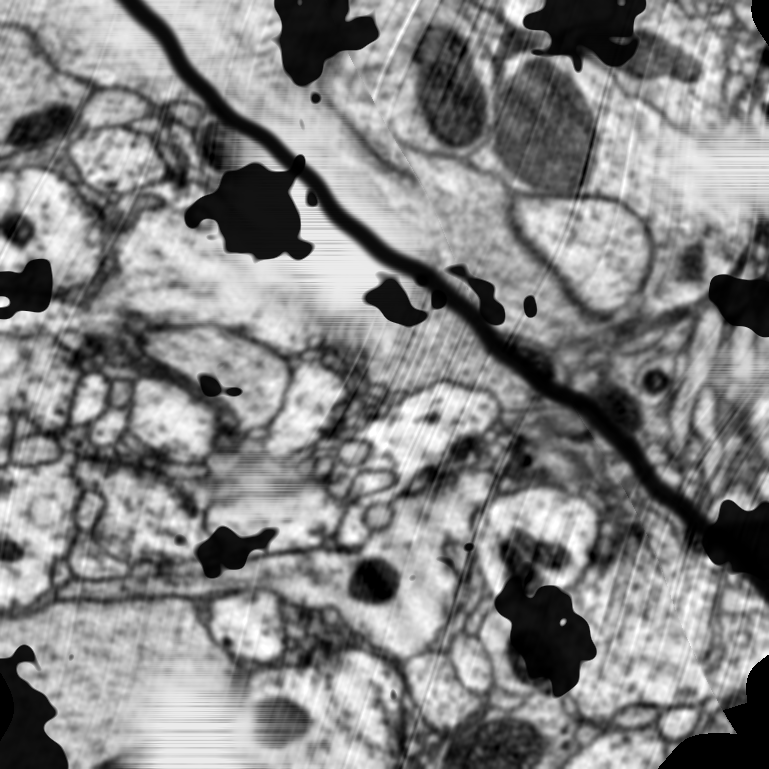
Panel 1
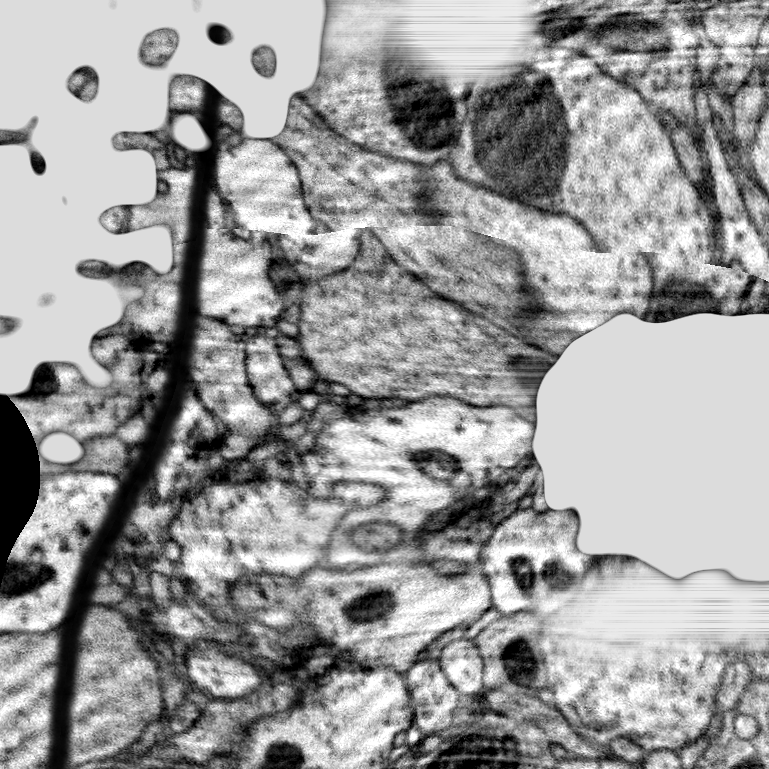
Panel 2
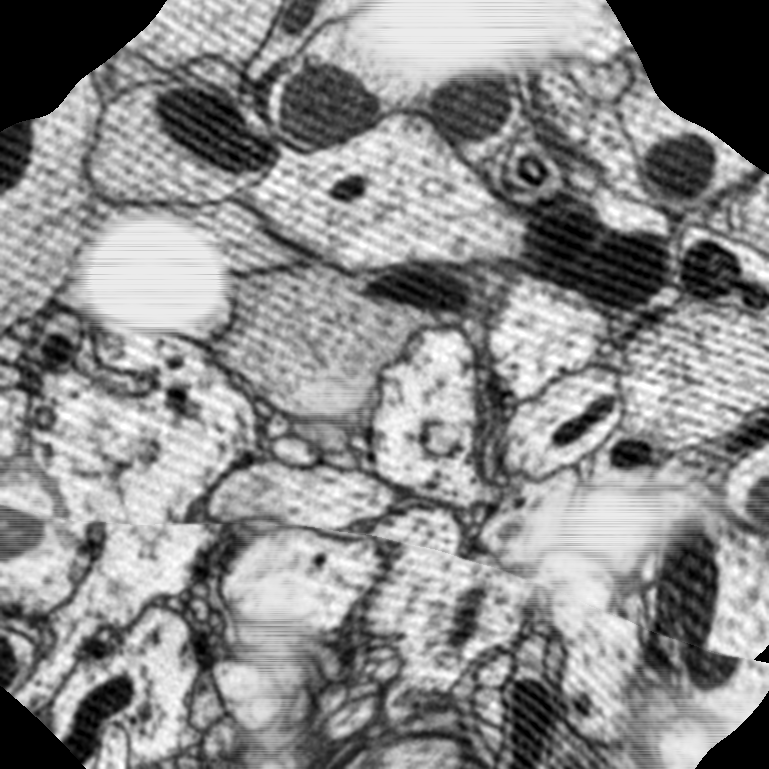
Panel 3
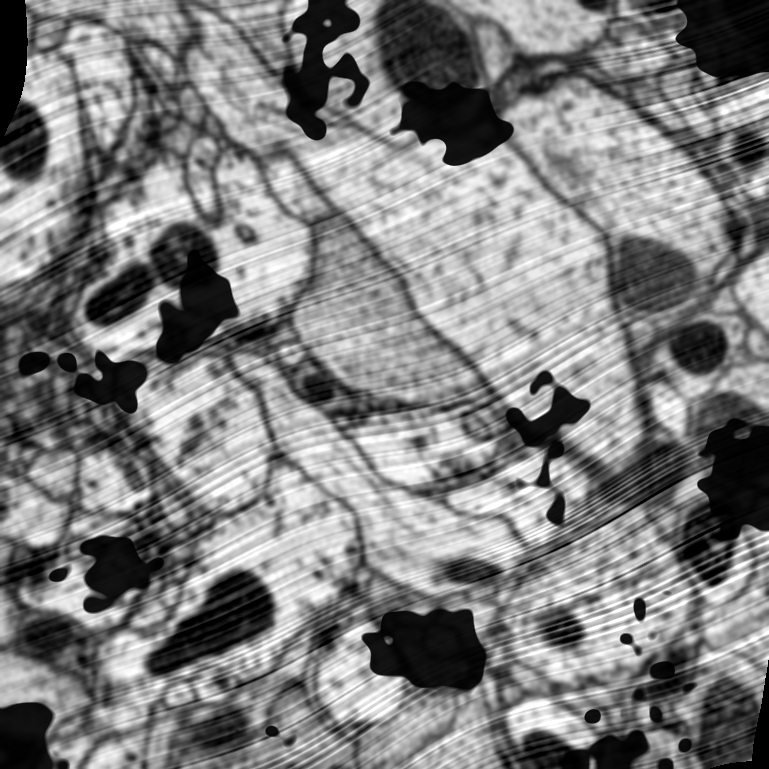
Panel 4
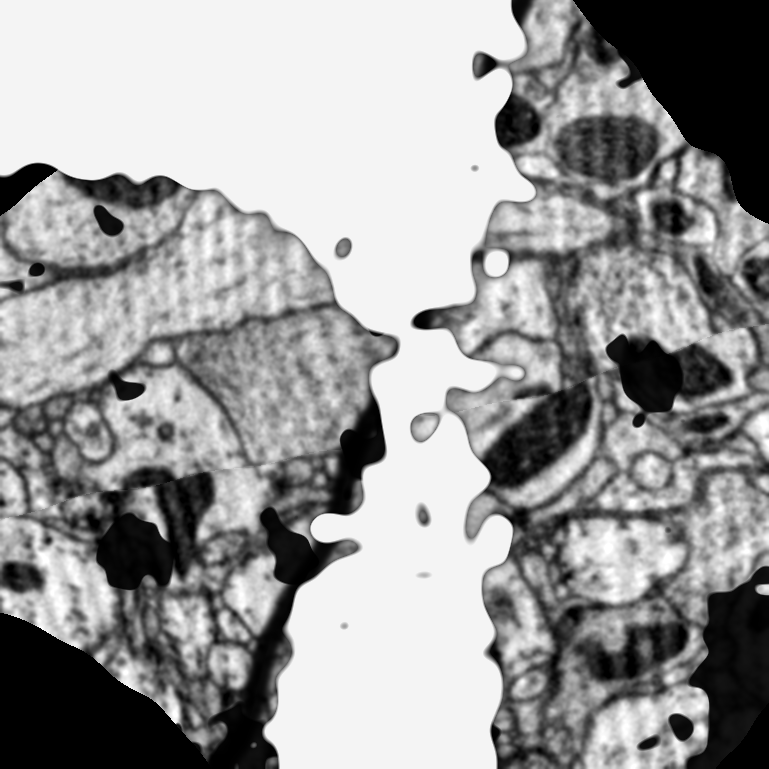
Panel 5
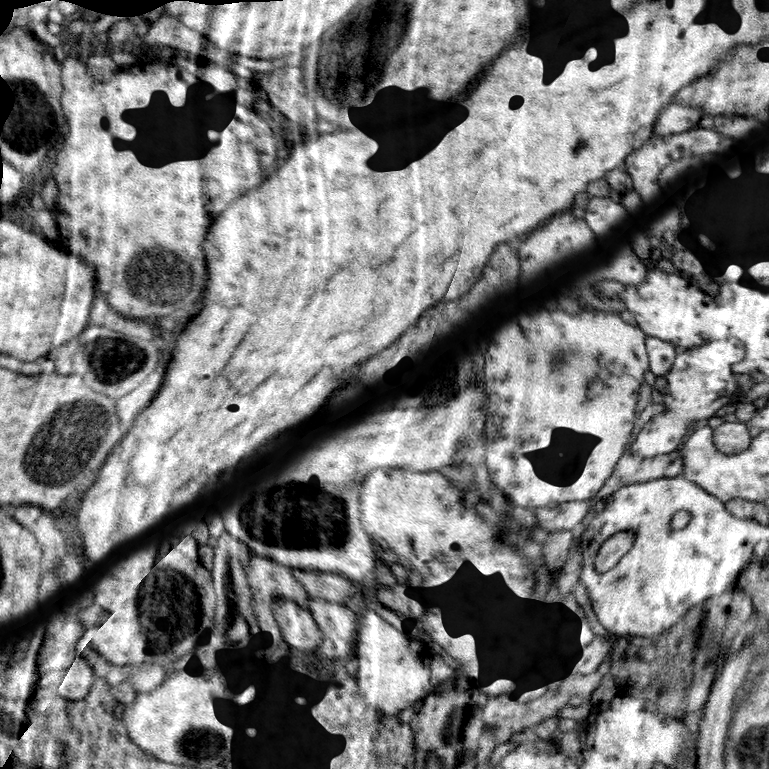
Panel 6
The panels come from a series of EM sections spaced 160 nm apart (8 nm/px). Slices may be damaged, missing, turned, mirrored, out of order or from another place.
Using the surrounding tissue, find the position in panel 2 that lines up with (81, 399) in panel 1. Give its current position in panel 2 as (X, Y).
(146, 398)

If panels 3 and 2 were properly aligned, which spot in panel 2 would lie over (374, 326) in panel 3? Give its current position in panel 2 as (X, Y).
(468, 371)

